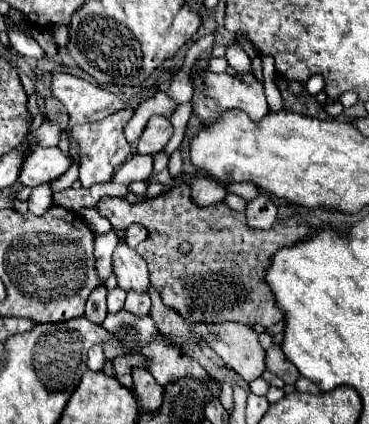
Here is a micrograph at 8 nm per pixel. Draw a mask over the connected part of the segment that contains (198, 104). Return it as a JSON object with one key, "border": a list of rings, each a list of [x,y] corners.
{"border":[[[199,69],[199,71],[193,71],[189,75],[189,79],[193,81],[193,113],[205,123],[209,121],[215,121],[223,111],[227,109],[241,109],[245,111],[253,121],[259,121],[261,117],[265,117],[269,113],[269,105],[265,101],[265,93],[263,93],[263,85],[261,81],[253,81],[253,83],[245,83],[241,81],[239,77],[233,77],[229,73],[213,73],[209,69]]]}

